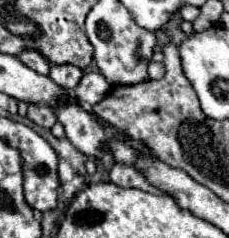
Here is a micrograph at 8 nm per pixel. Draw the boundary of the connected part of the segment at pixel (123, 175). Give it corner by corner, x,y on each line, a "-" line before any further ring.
115,164
111,168
111,172
109,172
109,180
119,184
119,186
123,186
123,188
141,188
145,192
153,192
153,194
159,194
159,196
167,194
167,192
155,188
153,184
149,184
145,174
139,172
137,168
129,166
129,164

